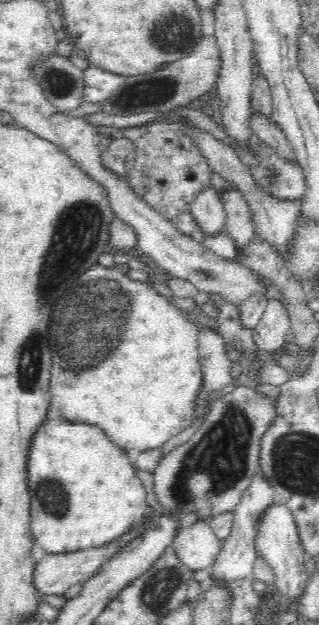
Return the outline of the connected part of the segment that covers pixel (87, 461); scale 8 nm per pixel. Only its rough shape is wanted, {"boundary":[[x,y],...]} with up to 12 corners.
{"boundary":[[52,419],[29,458],[45,554],[114,545],[149,512],[126,452]]}

